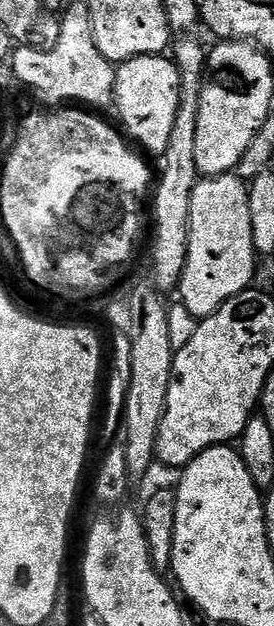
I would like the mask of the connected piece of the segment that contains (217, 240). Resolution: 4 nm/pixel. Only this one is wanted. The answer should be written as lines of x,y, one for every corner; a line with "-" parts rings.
234,172
217,174
214,178
203,177
194,185
188,225
190,231
186,241
186,263
180,283
180,300
194,318
201,320
216,313
232,296
251,289
256,251
252,240
252,212
248,212
247,183

